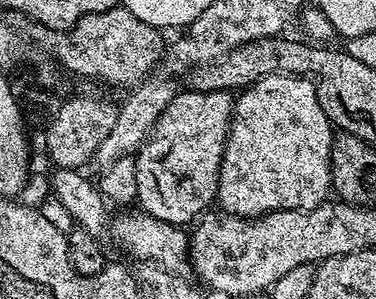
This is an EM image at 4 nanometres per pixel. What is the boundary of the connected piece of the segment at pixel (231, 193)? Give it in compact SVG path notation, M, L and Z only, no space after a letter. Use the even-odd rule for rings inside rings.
M267 75L245 87L235 96L232 104L232 123L228 126L228 140L224 146L222 165L218 173L218 189L216 203L225 216L236 216L240 219L256 219L261 215L268 215L272 211L294 210L300 208L308 211L329 198L332 191L332 141L334 138L334 124L326 117L322 105L318 105L318 97L314 93L314 85L308 79L299 79L296 75Z

